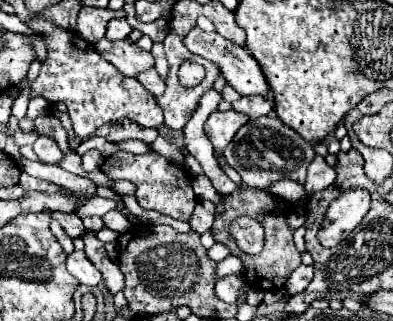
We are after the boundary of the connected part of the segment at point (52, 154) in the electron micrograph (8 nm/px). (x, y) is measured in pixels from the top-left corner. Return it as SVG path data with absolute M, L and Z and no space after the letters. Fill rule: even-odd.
M40 136L40 138L36 140L34 152L36 152L38 160L44 162L44 164L60 164L60 160L64 158L64 154L62 154L62 150L58 148L58 144L56 144L52 138L48 138L48 136Z

